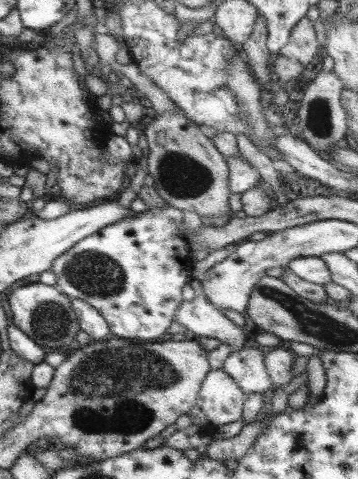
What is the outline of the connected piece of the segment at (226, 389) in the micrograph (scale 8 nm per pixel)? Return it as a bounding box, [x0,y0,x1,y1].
[189,370,244,433]

